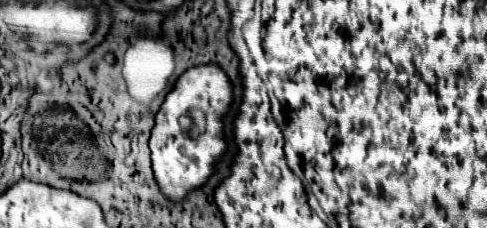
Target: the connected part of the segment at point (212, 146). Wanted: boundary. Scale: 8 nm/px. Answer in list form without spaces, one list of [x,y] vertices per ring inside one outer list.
[[[216,63],[196,65],[184,71],[174,89],[166,95],[150,135],[152,169],[160,191],[174,203],[182,203],[192,191],[206,185],[216,163],[228,151],[224,117],[232,103],[232,83]]]

